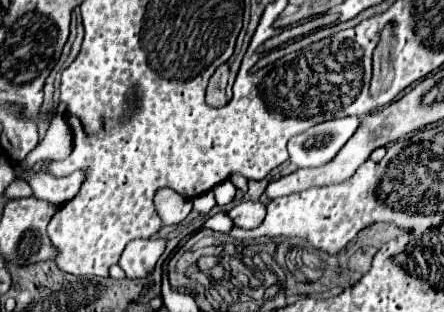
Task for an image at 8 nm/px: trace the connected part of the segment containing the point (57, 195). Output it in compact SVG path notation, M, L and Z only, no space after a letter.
M26 171L22 177L32 185L34 197L46 199L54 205L62 205L64 201L72 199L80 191L80 185L84 183L85 174L82 171L75 171L68 177L54 177L48 173Z

